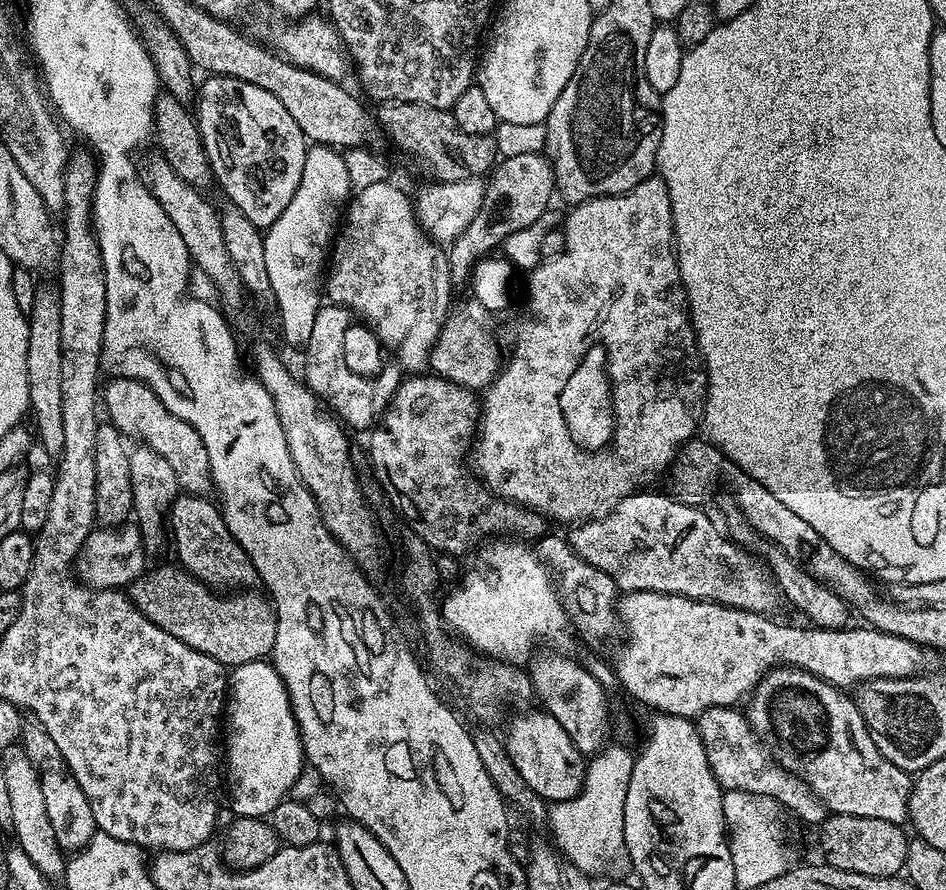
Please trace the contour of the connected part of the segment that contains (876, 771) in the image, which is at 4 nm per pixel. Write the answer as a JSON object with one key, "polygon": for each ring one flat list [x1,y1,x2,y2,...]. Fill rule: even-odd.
{"polygon":[[777,666,768,669,747,697,746,715,750,726,761,736,773,736,780,744,772,744,770,751,776,762,790,774,802,778,810,790,827,806,829,813,850,814,858,818,882,818,882,822,903,825,908,818,908,799,912,793,913,777,890,762,874,746,864,719,856,708,856,701,834,684,827,684,802,668]]}

